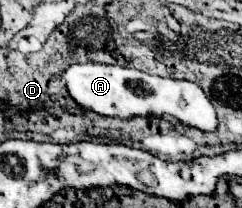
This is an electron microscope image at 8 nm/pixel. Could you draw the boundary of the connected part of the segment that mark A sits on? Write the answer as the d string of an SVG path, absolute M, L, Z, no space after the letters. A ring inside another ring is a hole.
M72 64L62 74L70 96L76 100L78 106L92 110L100 116L112 118L134 118L134 116L172 116L186 126L194 126L202 132L216 132L218 116L216 108L204 94L204 90L188 80L174 80L174 78L160 78L150 76L146 72L122 66L108 66L108 64Z

